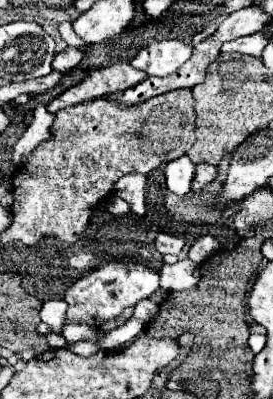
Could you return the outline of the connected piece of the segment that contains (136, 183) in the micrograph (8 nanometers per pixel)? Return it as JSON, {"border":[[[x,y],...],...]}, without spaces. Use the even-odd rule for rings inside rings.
{"border":[[[129,173],[121,177],[115,185],[115,197],[127,201],[131,207],[131,213],[135,213],[137,217],[143,217],[147,211],[145,209],[145,185],[147,185],[147,177],[137,175],[137,173]]]}

